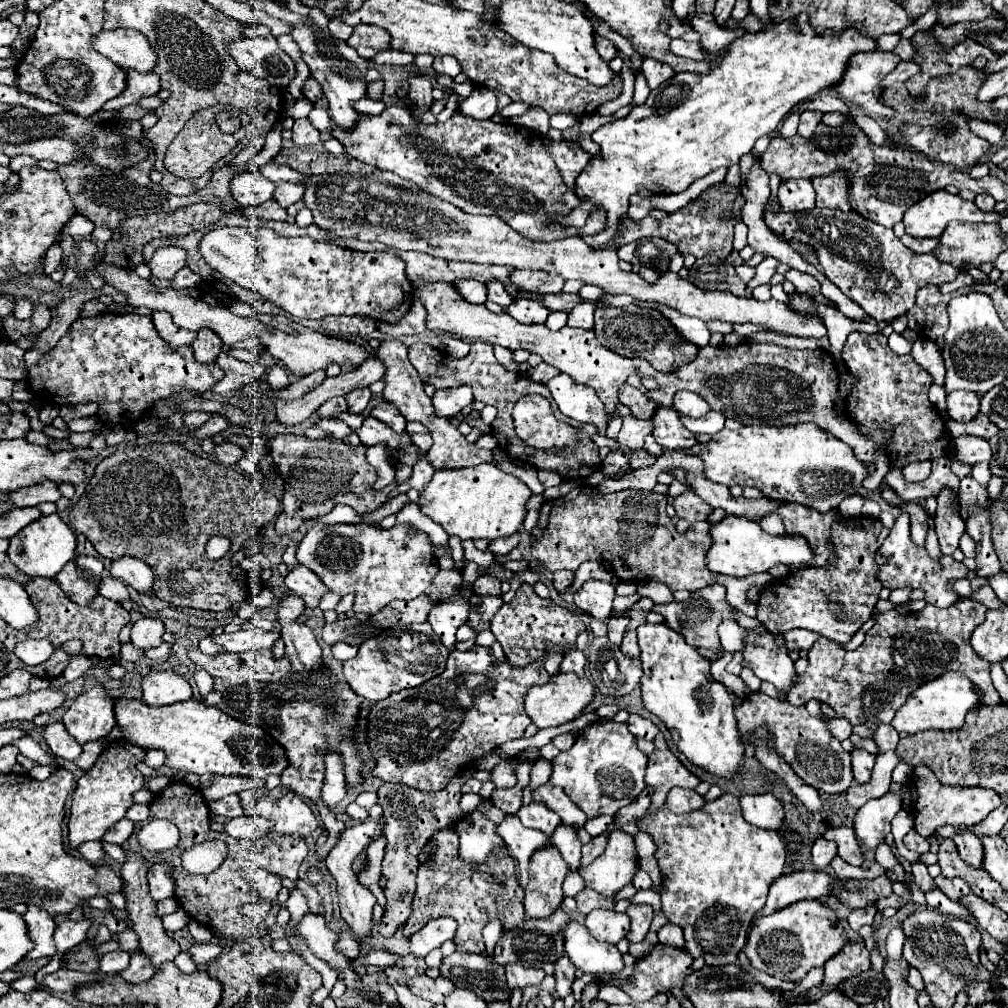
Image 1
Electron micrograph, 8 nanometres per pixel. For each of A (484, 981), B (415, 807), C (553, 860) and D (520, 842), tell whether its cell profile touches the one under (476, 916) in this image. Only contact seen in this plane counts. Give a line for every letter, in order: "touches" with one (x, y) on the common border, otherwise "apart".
A: touches (470, 952)
B: touches (413, 894)
C: touches (523, 904)
D: touches (514, 860)

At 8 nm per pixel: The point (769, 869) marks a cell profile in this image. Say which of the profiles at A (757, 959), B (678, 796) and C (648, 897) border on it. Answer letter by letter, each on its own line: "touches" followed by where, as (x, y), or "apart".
A: touches (747, 934)
B: touches (685, 812)
C: touches (661, 904)

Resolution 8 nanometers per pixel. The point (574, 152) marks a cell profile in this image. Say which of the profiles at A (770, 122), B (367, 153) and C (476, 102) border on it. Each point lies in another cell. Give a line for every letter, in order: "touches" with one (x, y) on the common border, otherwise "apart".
A: touches (580, 173)
B: touches (556, 166)
C: apart

